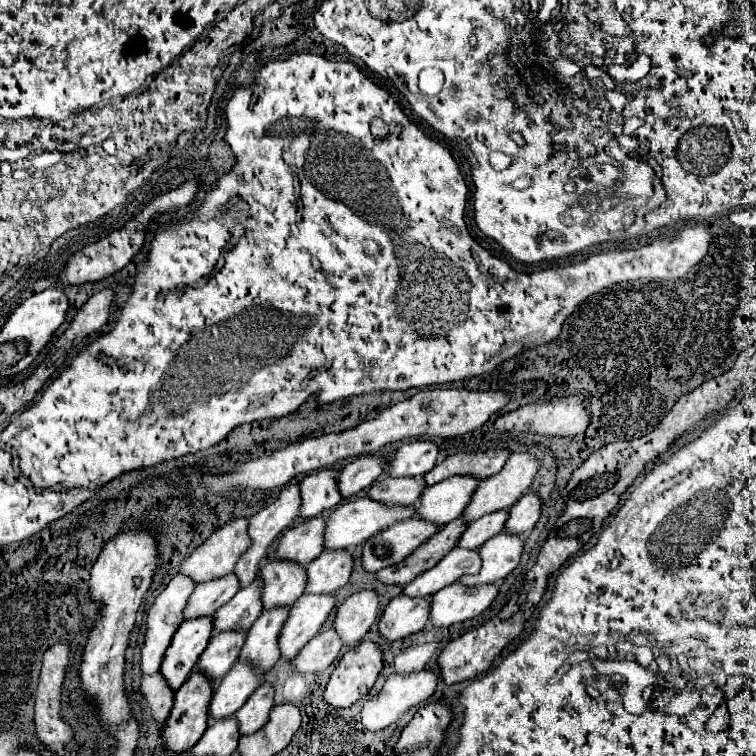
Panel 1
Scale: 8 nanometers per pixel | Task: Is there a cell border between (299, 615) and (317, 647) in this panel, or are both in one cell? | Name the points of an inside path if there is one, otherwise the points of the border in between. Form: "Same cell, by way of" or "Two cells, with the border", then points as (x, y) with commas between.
Two cells, with the border (290, 661), (292, 661), (296, 657), (296, 654), (298, 654), (298, 652), (301, 652), (302, 648), (316, 634), (319, 634), (320, 631)

